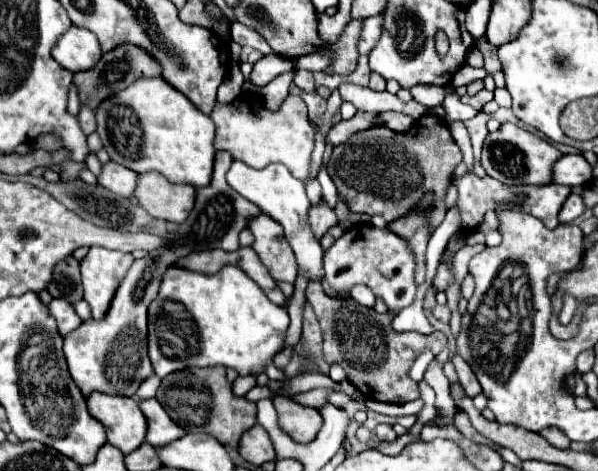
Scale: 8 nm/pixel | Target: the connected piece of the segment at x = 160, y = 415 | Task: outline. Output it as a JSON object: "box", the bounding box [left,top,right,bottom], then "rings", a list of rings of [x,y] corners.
{"box":[139,398,185,448],"rings":[[[155,398],[139,400],[139,406],[141,406],[141,410],[149,422],[147,442],[151,446],[155,446],[155,448],[167,446],[167,444],[185,436],[185,430],[169,418],[169,414],[163,410],[163,406]]]}

